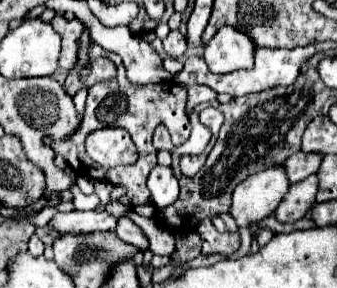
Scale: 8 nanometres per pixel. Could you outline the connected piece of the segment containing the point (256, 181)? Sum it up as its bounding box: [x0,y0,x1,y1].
[230,165,290,227]

